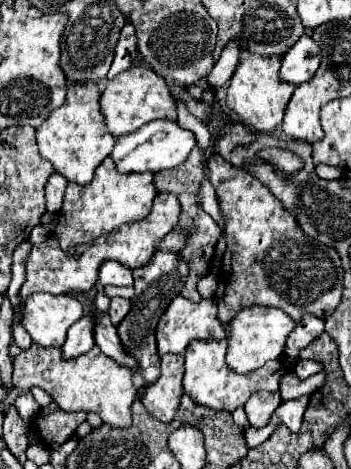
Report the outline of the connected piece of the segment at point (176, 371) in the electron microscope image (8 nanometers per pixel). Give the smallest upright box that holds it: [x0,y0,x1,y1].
[140,355,184,423]

